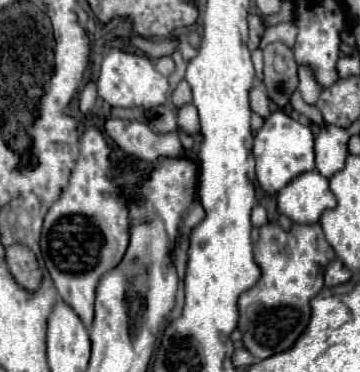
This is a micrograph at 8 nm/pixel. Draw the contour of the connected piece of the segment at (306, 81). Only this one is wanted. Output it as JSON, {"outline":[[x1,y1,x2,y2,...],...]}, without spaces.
{"outline":[[299,66,299,92,307,104,315,104,321,94,321,86,317,86,307,66]]}

